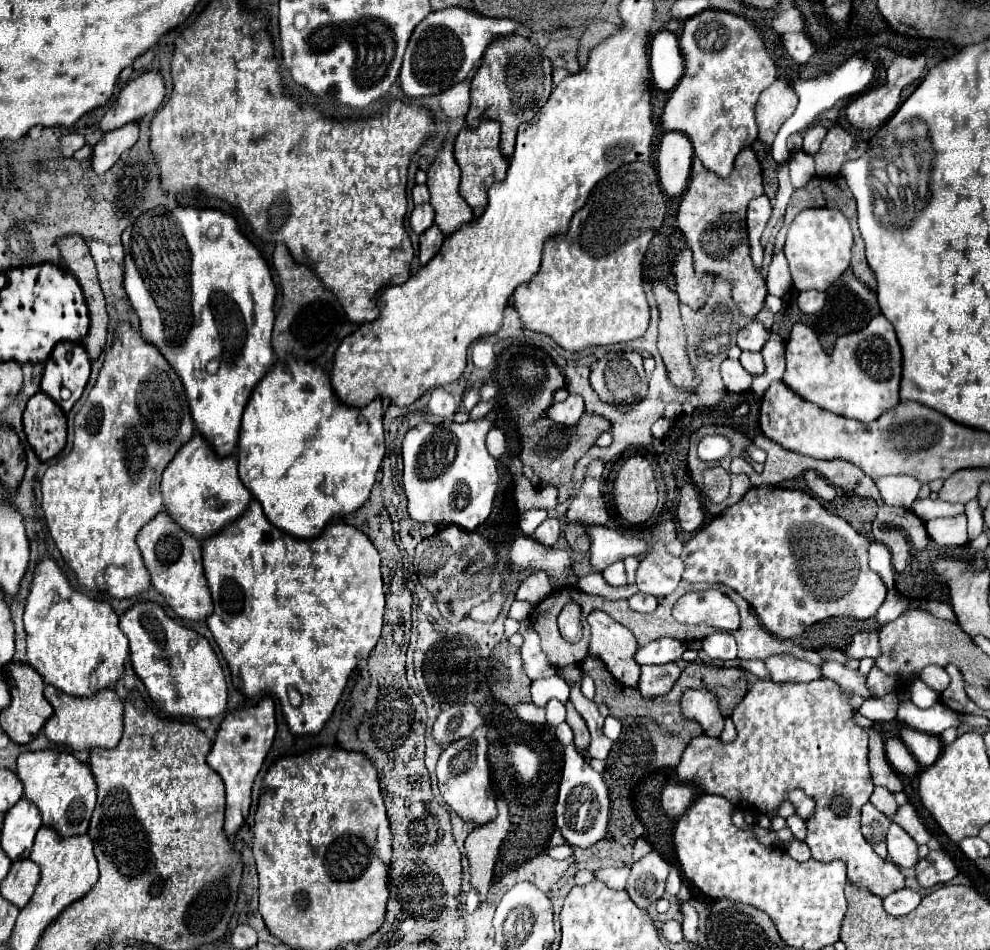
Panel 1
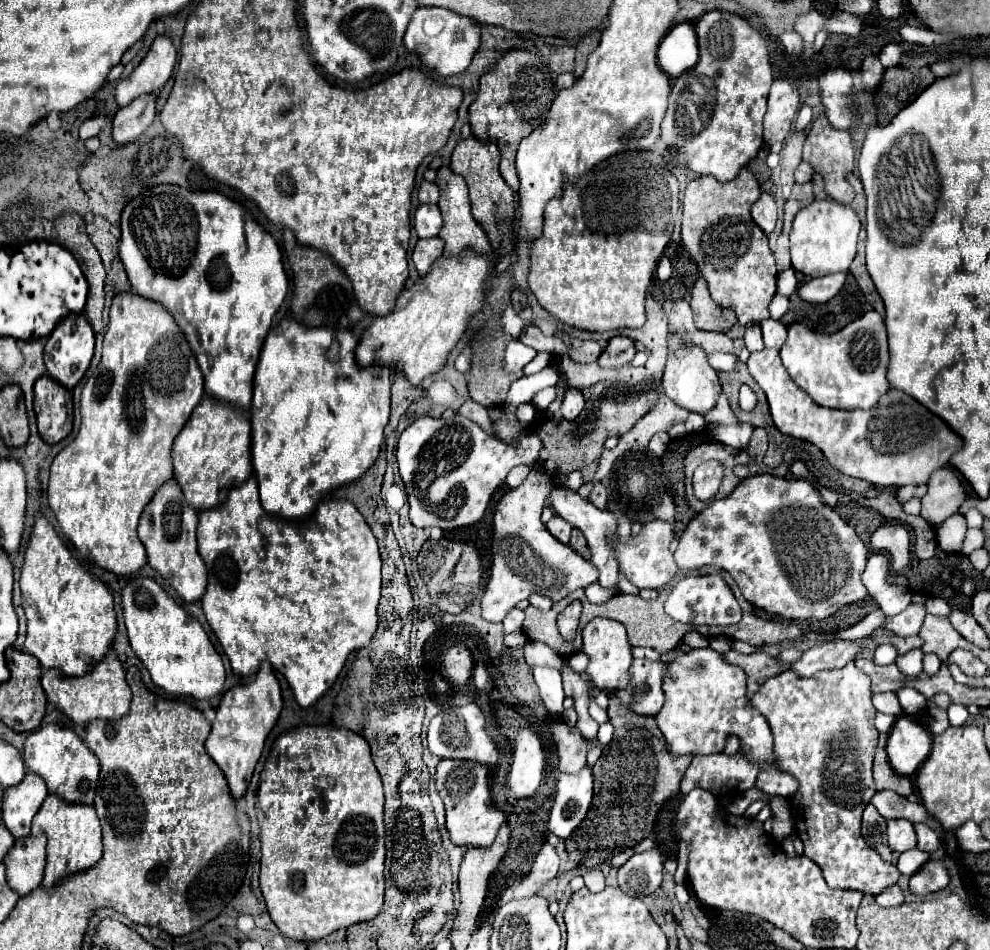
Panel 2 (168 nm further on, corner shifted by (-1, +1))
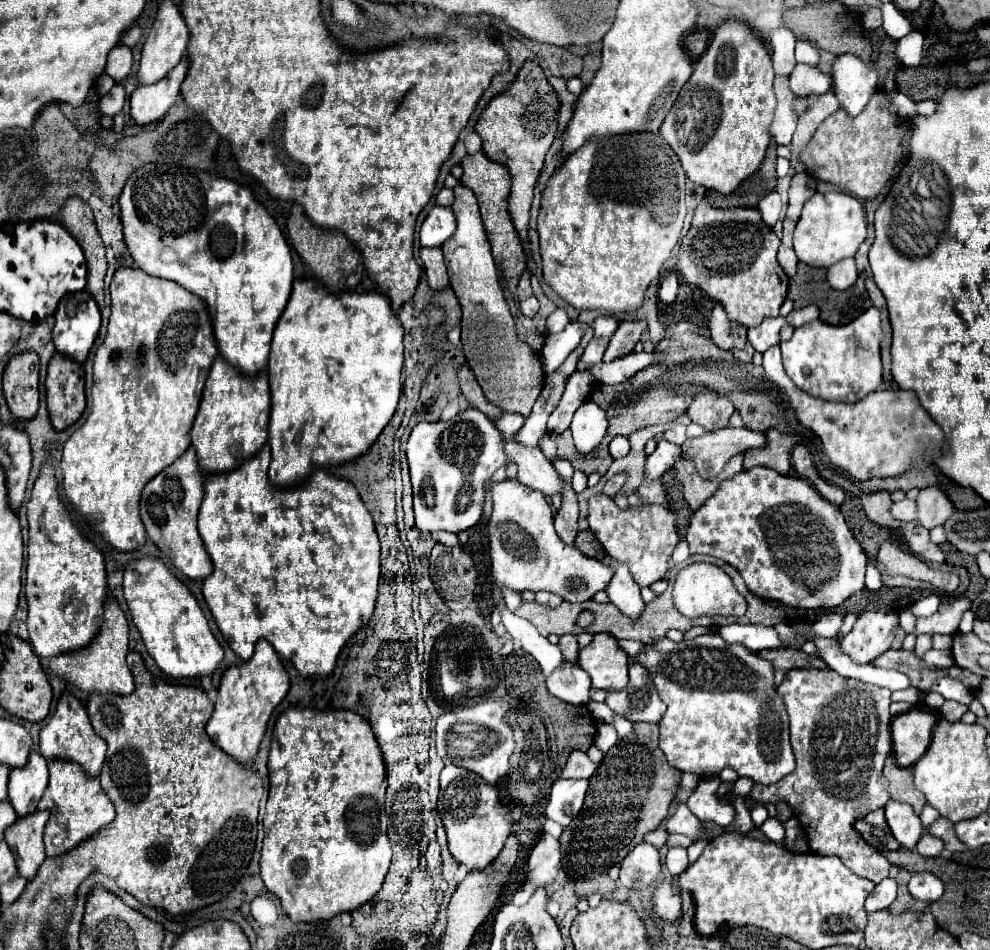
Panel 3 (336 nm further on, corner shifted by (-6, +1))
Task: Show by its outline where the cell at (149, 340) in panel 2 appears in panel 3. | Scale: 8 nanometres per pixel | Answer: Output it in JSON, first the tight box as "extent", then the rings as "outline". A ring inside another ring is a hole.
{"extent":[61,268,217,552],"outline":[[[119,268],[113,276],[111,282],[111,318],[109,318],[109,330],[107,330],[107,338],[101,344],[101,348],[95,352],[95,366],[93,366],[93,410],[87,418],[87,422],[73,432],[73,436],[65,442],[63,446],[63,460],[61,460],[61,470],[63,470],[63,490],[67,500],[71,502],[71,506],[75,508],[75,512],[85,518],[85,520],[93,520],[97,534],[111,544],[115,550],[119,552],[135,552],[137,548],[141,548],[147,540],[143,522],[139,518],[139,500],[141,500],[141,492],[145,488],[145,484],[149,480],[153,480],[159,472],[163,472],[167,466],[171,466],[187,448],[189,448],[189,430],[193,426],[199,402],[201,402],[201,392],[205,386],[205,380],[209,376],[209,370],[213,366],[217,358],[217,348],[215,348],[215,338],[211,332],[211,320],[207,320],[207,310],[205,304],[191,296],[191,292],[187,292],[183,286],[169,282],[169,280],[155,280],[153,276],[147,276],[143,270],[139,268]]]}

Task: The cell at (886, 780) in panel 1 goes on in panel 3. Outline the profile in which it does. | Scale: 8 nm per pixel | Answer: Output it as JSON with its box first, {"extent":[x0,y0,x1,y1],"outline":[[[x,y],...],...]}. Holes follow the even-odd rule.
{"extent":[883,754,925,814],"outline":[[[889,754],[885,760],[883,776],[887,778],[887,792],[893,800],[911,804],[913,810],[919,814],[921,808],[925,806],[925,796],[915,788],[913,784],[913,770],[911,768],[901,768],[895,764],[895,756]]]}

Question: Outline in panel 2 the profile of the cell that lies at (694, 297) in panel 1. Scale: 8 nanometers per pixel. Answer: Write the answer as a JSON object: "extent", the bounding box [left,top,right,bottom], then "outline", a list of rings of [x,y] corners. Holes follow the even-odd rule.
{"extent":[690,276,736,332],"outline":[[[702,276],[698,278],[698,282],[692,288],[690,306],[692,306],[694,322],[696,322],[698,330],[728,332],[736,322],[736,316],[732,310],[726,310],[712,300],[708,286],[706,286],[706,280]]]}

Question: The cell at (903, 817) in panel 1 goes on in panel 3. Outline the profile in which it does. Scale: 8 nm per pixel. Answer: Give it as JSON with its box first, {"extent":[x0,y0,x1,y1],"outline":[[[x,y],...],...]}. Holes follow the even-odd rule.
{"extent":[915,834,943,856],"outline":[[[925,834],[917,846],[915,846],[915,852],[919,852],[921,856],[939,856],[943,852],[943,840],[933,836],[933,834]]]}

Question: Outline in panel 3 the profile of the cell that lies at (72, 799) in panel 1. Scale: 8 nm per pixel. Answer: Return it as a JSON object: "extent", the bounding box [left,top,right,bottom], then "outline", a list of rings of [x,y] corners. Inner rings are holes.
{"extent":[39,694,107,778],"outline":[[[63,694],[55,714],[43,724],[41,732],[39,732],[39,754],[47,760],[65,760],[65,762],[75,762],[79,764],[79,768],[83,770],[83,774],[87,778],[97,778],[101,768],[103,768],[103,760],[107,756],[107,744],[103,738],[99,738],[89,722],[89,716],[83,708],[83,704],[71,696],[71,694]]]}

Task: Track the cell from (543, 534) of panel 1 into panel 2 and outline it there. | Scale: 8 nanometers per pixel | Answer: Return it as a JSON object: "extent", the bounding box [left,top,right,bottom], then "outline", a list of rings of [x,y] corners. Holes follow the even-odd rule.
{"extent":[546,516,572,544],"outline":[[[552,516],[552,520],[546,524],[546,528],[548,528],[550,534],[552,534],[554,538],[558,538],[562,544],[568,544],[572,526],[570,526],[566,520],[562,520],[560,516]]]}

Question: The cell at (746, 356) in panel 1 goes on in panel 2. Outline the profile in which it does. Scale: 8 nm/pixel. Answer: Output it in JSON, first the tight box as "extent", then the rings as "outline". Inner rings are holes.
{"extent":[748,348,962,486],"outline":[[[774,348],[754,352],[748,360],[748,370],[768,396],[776,428],[816,444],[826,460],[846,476],[868,480],[876,486],[926,484],[930,474],[944,468],[950,456],[962,448],[960,436],[944,420],[902,390],[890,388],[870,410],[834,410],[818,406],[792,382]]]}

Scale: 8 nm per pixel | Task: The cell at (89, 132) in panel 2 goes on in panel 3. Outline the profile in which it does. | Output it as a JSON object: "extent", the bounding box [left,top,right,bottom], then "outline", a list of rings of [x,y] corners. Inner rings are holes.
{"extent":[99,84,125,116],"outline":[[[115,84],[115,86],[111,88],[111,92],[101,98],[99,110],[103,112],[103,116],[115,116],[115,114],[121,112],[123,102],[125,102],[125,90],[123,90],[123,86]]]}

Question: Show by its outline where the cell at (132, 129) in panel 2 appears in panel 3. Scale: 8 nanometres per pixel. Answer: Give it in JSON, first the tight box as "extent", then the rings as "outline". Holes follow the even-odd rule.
{"extent":[131,58,187,126],"outline":[[[183,58],[163,80],[159,80],[159,84],[151,84],[151,88],[137,88],[131,94],[131,120],[137,126],[147,126],[163,118],[177,100],[185,72],[187,60]]]}

